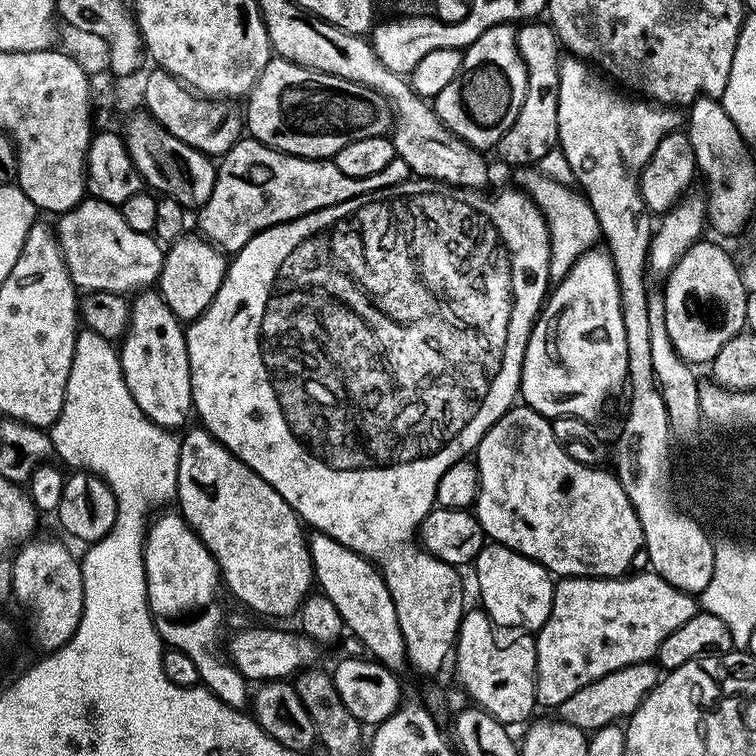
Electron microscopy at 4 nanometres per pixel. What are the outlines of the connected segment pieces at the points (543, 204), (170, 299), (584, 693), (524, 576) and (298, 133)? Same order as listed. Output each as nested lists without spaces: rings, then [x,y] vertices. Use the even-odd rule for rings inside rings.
[[[525,166],[515,173],[515,183],[542,210],[550,230],[550,281],[559,282],[568,275],[579,256],[586,255],[597,247],[596,240],[601,239],[598,218],[590,206],[590,202],[575,187],[567,188],[560,180],[547,176],[544,172],[536,172],[535,167]]]
[[[185,234],[167,245],[164,268],[158,281],[159,294],[181,322],[197,320],[210,306],[214,294],[218,294],[224,275],[228,273],[228,265],[225,253],[216,245],[199,234]]]
[[[655,663],[631,664],[622,670],[614,670],[594,682],[590,686],[582,686],[578,694],[570,694],[566,702],[558,709],[559,719],[565,720],[570,726],[578,726],[585,734],[591,734],[595,728],[607,724],[627,721],[638,710],[638,706],[662,679],[662,672]]]
[[[495,542],[485,543],[474,561],[476,568],[476,588],[480,591],[482,611],[492,619],[500,630],[538,630],[546,622],[552,609],[553,573],[544,568],[537,560],[526,558],[514,550]]]
[[[279,58],[269,60],[246,103],[251,139],[290,156],[332,158],[342,146],[358,138],[385,135],[394,124],[392,107],[374,89]]]

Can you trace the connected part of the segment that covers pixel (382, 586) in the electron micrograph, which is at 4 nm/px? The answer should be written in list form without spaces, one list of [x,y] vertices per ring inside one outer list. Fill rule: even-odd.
[[[323,534],[309,535],[308,549],[315,583],[319,591],[330,598],[330,602],[334,602],[338,614],[342,614],[345,629],[364,643],[364,652],[371,659],[393,670],[405,667],[408,655],[402,630],[398,626],[398,614],[394,610],[394,598],[390,598],[390,590],[377,565],[342,546],[342,542]]]

